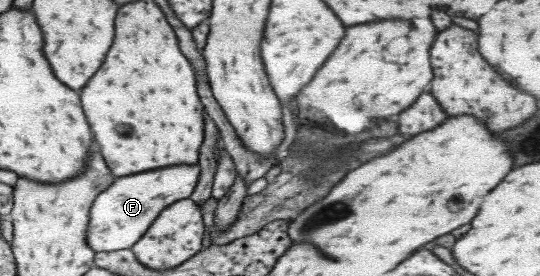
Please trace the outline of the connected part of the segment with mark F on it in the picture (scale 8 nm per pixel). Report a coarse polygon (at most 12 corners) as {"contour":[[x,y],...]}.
{"contour":[[196,164],[118,178],[92,202],[94,253],[130,249],[192,194]]}

